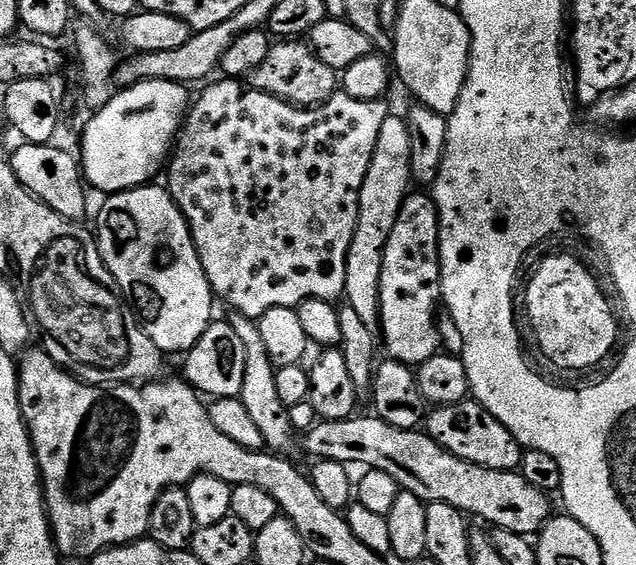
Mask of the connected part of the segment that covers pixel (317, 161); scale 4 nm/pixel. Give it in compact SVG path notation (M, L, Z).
M240 80L213 81L213 86L205 85L200 99L191 103L184 119L184 125L178 131L170 161L166 166L168 182L166 189L174 204L183 212L192 233L192 239L198 252L198 260L212 285L213 295L224 302L229 302L235 313L253 320L259 320L270 308L293 308L300 306L308 298L317 298L335 303L344 298L346 284L346 256L350 252L350 240L354 236L354 228L358 220L360 193L366 180L366 172L370 172L370 160L374 156L374 148L378 144L378 132L382 132L382 124L390 117L387 101L356 102L352 106L340 106L336 114L323 114L320 108L301 108L284 102L281 98L270 96L264 90L249 88L247 90Z

